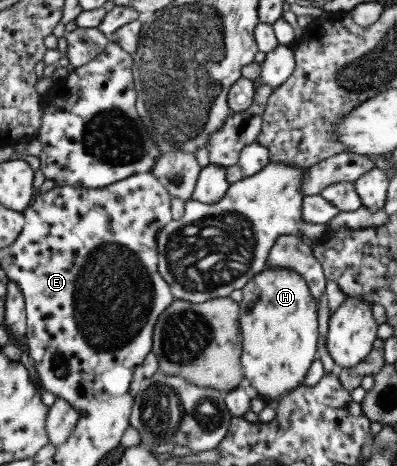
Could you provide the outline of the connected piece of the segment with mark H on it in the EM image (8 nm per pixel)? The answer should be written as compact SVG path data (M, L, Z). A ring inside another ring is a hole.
M265 267L241 289L238 328L243 377L266 406L277 404L284 393L300 385L316 359L317 311L306 282L294 270ZM258 289L258 295L252 293Z

